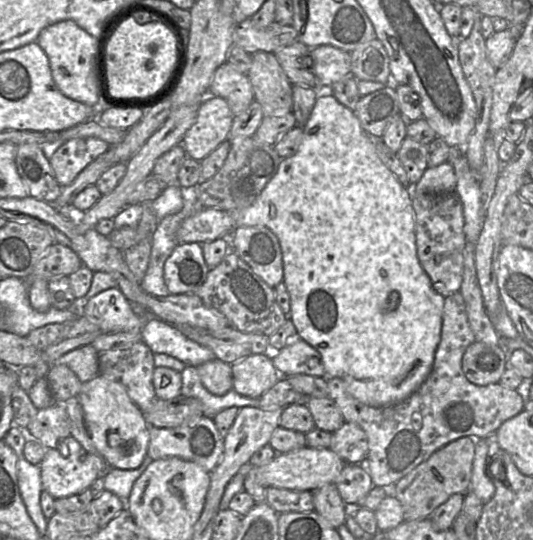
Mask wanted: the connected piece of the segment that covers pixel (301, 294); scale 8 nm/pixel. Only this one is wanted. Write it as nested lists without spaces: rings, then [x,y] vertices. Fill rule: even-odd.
[[[324,94],[316,99],[313,110],[302,130],[302,140],[296,153],[282,159],[276,174],[251,205],[233,211],[203,207],[182,221],[176,233],[176,239],[178,243],[202,244],[220,237],[228,238],[236,228],[243,226],[264,226],[271,230],[279,241],[282,253],[282,282],[290,296],[288,318],[296,328],[296,337],[307,342],[320,354],[325,371],[324,378],[340,378],[345,383],[348,393],[368,406],[384,407],[400,403],[423,384],[432,370],[435,351],[441,339],[445,301],[445,297],[433,288],[429,276],[417,257],[412,186],[410,189],[398,181],[377,155],[373,138],[363,130],[355,113],[338,102],[333,95]]]

